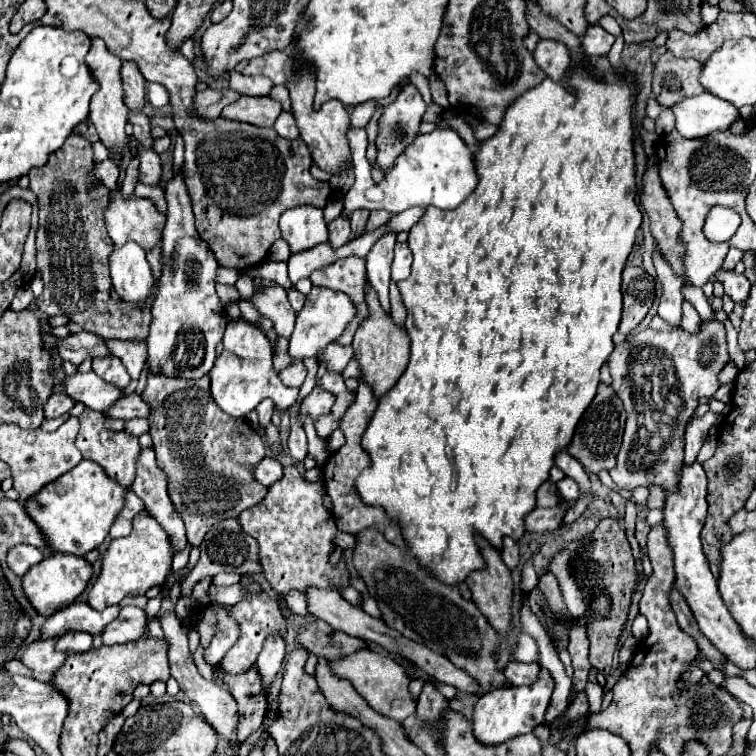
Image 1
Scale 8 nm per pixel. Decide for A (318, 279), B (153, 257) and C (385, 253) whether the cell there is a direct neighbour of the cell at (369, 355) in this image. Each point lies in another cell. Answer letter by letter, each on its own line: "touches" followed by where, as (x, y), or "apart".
A: touches (367, 314)
B: apart
C: touches (377, 297)

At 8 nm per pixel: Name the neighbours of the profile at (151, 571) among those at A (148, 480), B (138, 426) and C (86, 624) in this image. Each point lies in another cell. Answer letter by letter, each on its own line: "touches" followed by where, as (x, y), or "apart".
A: touches (161, 527)
B: apart
C: touches (98, 609)

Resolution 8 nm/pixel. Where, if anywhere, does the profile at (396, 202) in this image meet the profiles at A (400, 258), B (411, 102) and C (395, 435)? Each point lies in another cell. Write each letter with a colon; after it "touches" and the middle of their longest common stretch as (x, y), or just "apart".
A: apart
B: touches (400, 153)
C: touches (466, 197)

